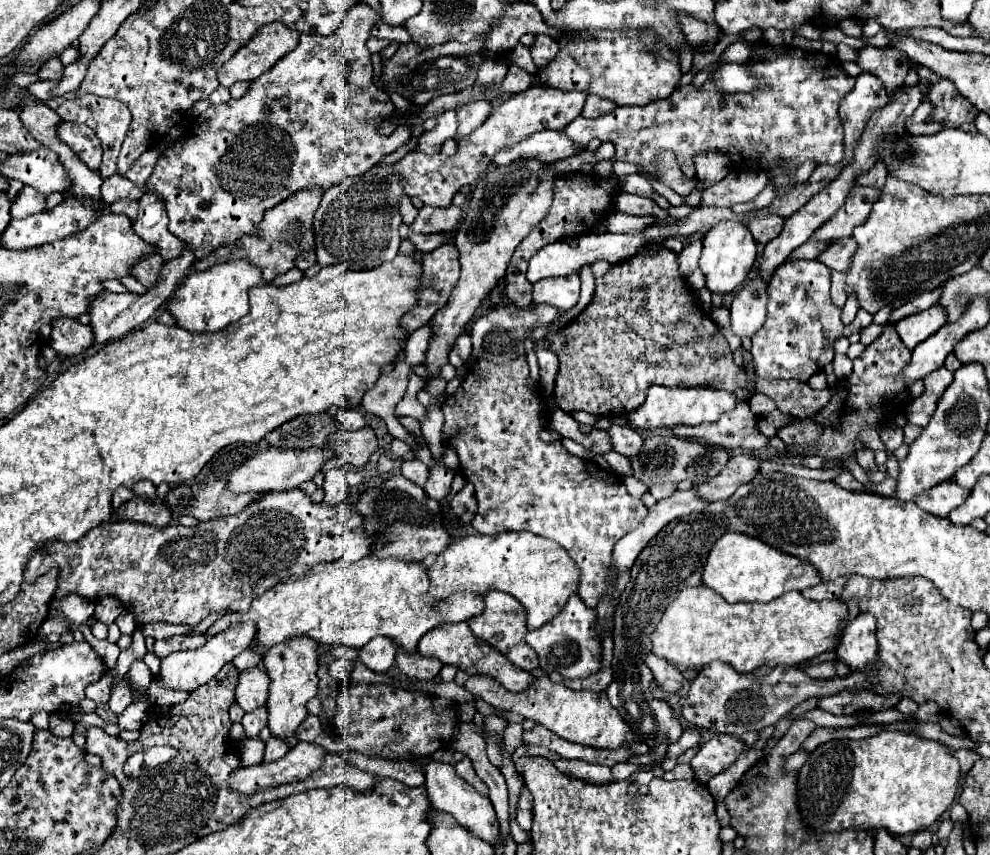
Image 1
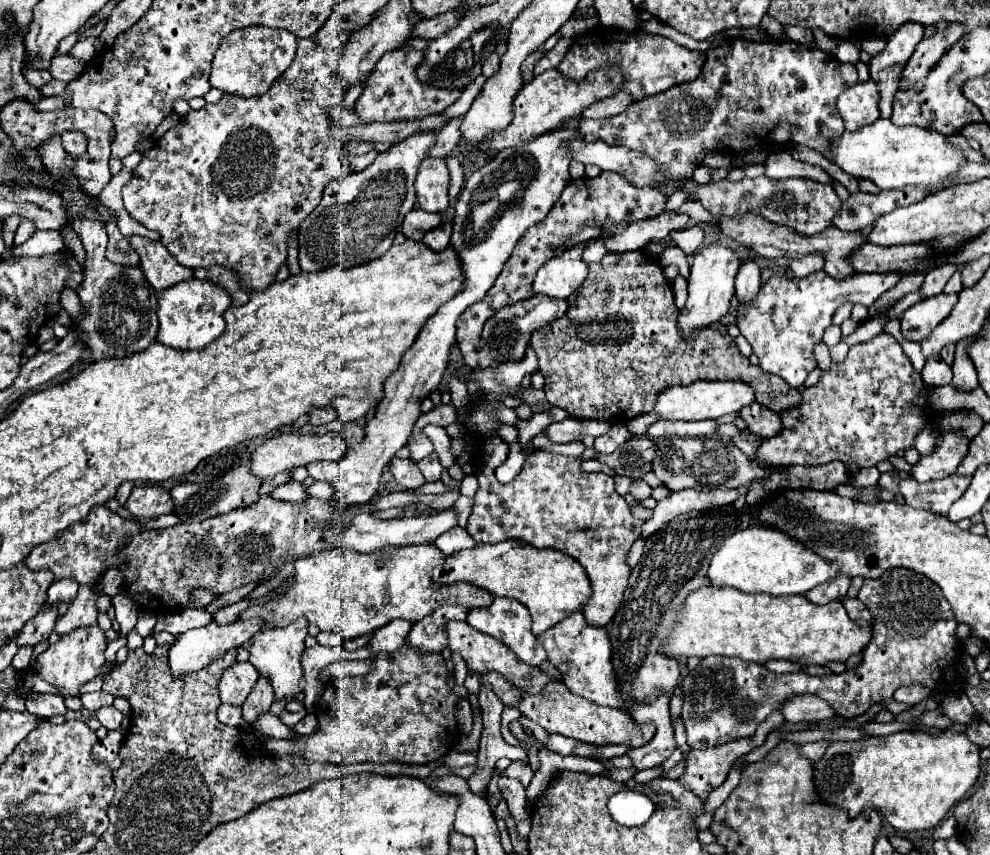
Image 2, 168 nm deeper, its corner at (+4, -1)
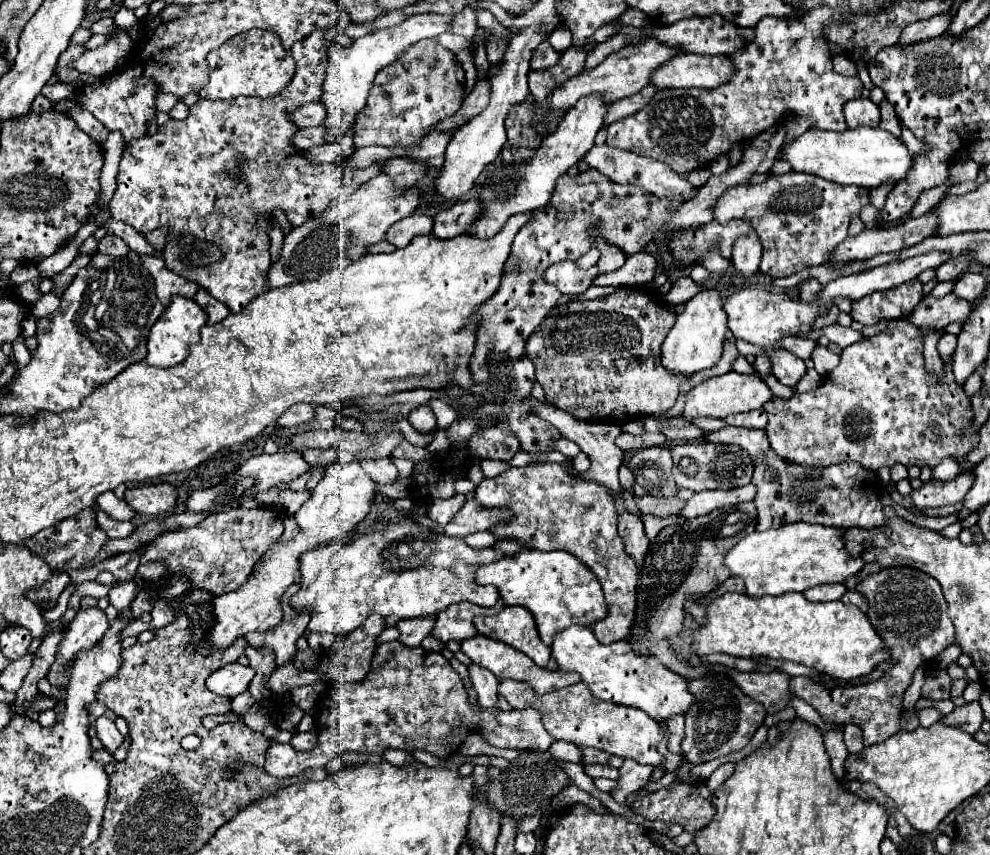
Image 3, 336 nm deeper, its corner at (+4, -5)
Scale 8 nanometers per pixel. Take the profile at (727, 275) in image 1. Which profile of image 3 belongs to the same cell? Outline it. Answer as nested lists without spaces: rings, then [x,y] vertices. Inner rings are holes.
[[[704,285],[692,299],[684,303],[684,311],[678,315],[674,327],[662,343],[662,365],[676,375],[694,375],[696,371],[710,369],[722,355],[722,343],[726,333],[724,297],[718,285]]]

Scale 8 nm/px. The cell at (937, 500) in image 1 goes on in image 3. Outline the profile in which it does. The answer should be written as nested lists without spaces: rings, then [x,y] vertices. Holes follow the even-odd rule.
[[[966,471],[946,483],[944,481],[928,481],[920,489],[914,489],[910,493],[910,499],[916,509],[956,505],[956,503],[962,503],[964,495],[968,493],[972,483],[974,483],[974,475],[970,471]]]

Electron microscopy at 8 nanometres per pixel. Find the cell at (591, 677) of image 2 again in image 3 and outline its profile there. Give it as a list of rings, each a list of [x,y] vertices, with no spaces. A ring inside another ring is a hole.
[[[574,625],[554,635],[552,657],[556,659],[560,671],[578,673],[590,687],[594,699],[642,709],[656,721],[668,719],[676,713],[684,713],[694,703],[694,697],[686,689],[688,681],[684,677],[664,667],[656,657],[638,657],[626,641],[614,641],[610,645],[600,643],[590,627]]]

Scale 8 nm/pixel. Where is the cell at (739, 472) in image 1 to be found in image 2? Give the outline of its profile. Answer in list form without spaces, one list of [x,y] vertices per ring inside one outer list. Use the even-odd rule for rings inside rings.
[[[880,333],[872,341],[850,347],[842,363],[836,363],[828,371],[822,371],[820,381],[804,389],[800,405],[780,413],[782,431],[776,437],[762,441],[758,449],[760,461],[752,463],[764,467],[764,465],[824,465],[830,461],[842,461],[846,465],[856,467],[874,467],[878,461],[886,461],[888,457],[914,447],[916,435],[926,425],[924,415],[930,391],[932,387],[922,381],[922,375],[918,371],[914,371],[900,343],[892,335]]]

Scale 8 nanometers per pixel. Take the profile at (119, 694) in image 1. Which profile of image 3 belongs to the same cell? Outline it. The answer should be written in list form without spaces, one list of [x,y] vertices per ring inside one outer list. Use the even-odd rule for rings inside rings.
[[[98,717],[98,719],[96,719],[96,731],[98,731],[98,737],[100,737],[104,749],[108,749],[110,753],[114,753],[114,751],[120,747],[122,735],[120,735],[120,731],[116,729],[116,725],[114,725],[112,719]]]

